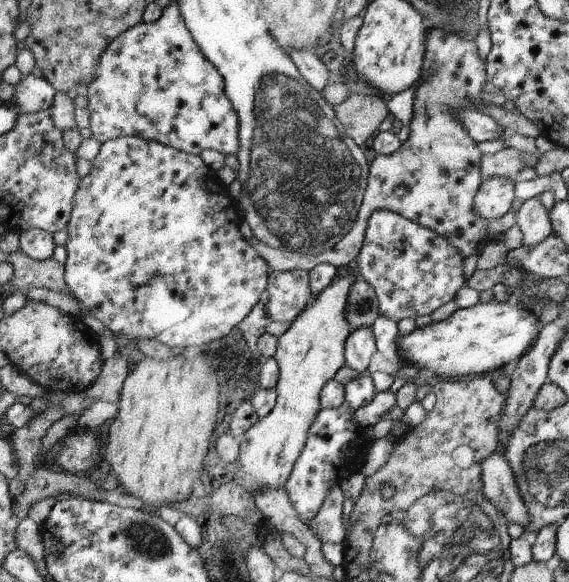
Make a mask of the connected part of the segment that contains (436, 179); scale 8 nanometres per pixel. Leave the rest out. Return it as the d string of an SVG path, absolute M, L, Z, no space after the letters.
M428 26L425 44L425 60L420 84L414 92L409 137L395 153L388 156L379 154L372 161L366 199L351 233L347 232L331 251L318 256L275 249L253 237L251 244L270 265L271 271L309 271L314 265L325 262L348 266L363 247L368 219L379 210L391 210L438 233L455 246L464 259L478 254L489 242L489 221L475 212L476 194L483 184L483 154L458 118L458 109L462 108L486 113L475 108L476 101L482 101L483 85L489 81L486 60L480 56L477 44L471 38L448 34L439 28Z

